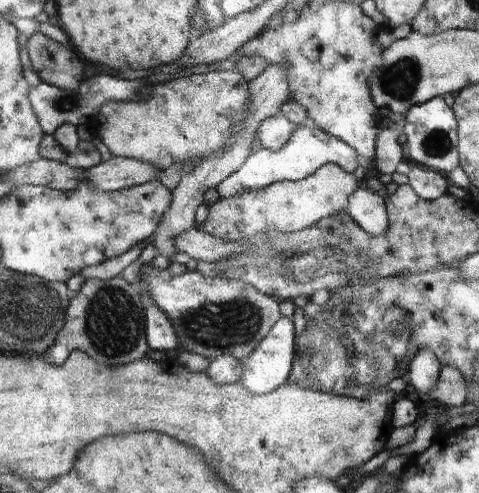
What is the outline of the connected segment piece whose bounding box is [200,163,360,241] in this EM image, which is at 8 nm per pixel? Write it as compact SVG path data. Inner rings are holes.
M327 163L303 180L278 181L234 198L216 200L208 207L208 217L200 226L206 234L232 241L243 237L258 237L266 232L302 231L315 226L326 217L346 211L351 196L360 188L359 184L360 180L352 172Z

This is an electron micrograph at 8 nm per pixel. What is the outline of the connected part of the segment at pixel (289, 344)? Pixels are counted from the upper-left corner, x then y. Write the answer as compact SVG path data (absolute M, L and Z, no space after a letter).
M280 318L271 333L262 343L248 356L241 364L242 374L240 374L240 384L248 388L248 392L256 394L266 394L287 383L288 376L292 371L295 358L295 329L293 321L289 318Z

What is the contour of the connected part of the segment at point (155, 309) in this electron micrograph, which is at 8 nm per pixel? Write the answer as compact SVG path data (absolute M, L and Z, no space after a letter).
M149 301L148 313L148 345L154 351L168 354L168 350L178 350L180 338L176 336L176 330L172 322L168 320L167 313L160 306Z

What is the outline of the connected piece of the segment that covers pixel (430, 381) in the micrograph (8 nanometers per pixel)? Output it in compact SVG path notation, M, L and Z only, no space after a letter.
M420 350L408 368L409 383L416 391L430 394L439 383L442 366L432 350Z

